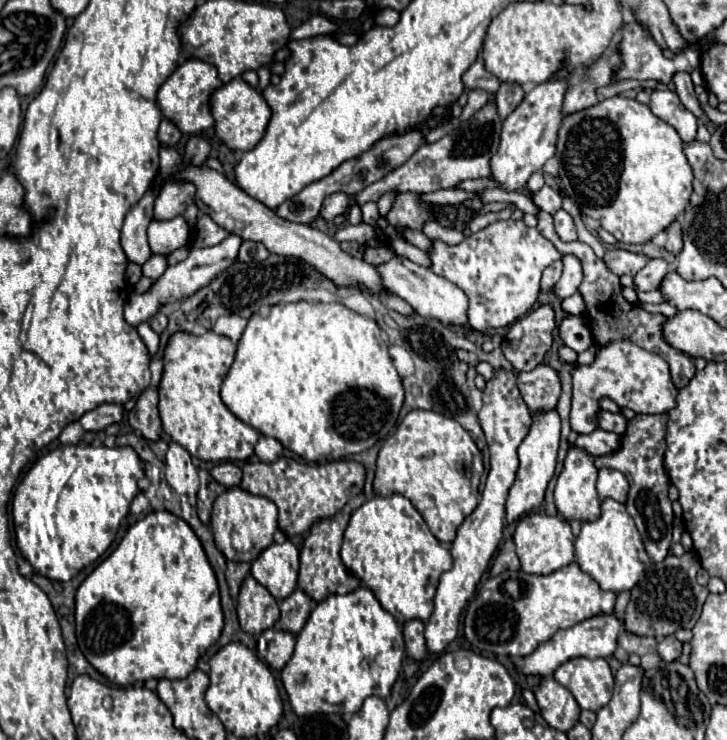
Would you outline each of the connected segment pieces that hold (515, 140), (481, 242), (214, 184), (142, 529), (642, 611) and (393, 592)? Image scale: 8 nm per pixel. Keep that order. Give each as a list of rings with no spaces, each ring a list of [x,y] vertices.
[[[562,70],[550,82],[534,86],[524,96],[524,102],[520,102],[520,106],[502,122],[500,146],[490,162],[490,170],[492,170],[490,178],[494,182],[498,182],[502,190],[506,190],[506,192],[522,190],[526,186],[528,178],[536,170],[542,170],[544,162],[554,156],[558,128],[562,122],[562,100],[568,90],[568,82],[566,82],[568,76],[570,76],[568,70]]]
[[[498,220],[470,238],[464,238],[458,246],[434,240],[430,258],[430,270],[434,274],[448,278],[466,292],[470,300],[468,324],[484,332],[488,328],[510,326],[522,318],[540,294],[540,276],[544,268],[562,258],[562,254],[536,228],[528,228],[522,220]]]
[[[182,166],[182,170],[176,174],[176,178],[192,180],[198,186],[196,188],[196,206],[198,206],[198,210],[210,214],[212,220],[218,226],[222,226],[224,230],[228,230],[230,234],[236,234],[242,240],[262,242],[268,248],[268,252],[272,252],[272,254],[300,258],[302,262],[308,262],[312,268],[320,270],[320,274],[324,274],[324,278],[334,282],[338,288],[342,288],[342,286],[344,288],[358,286],[358,288],[368,290],[374,296],[382,296],[382,294],[388,292],[384,288],[384,284],[382,284],[382,278],[380,278],[376,266],[346,254],[338,246],[338,242],[334,242],[324,232],[320,232],[320,230],[316,230],[312,226],[306,226],[306,224],[296,224],[296,222],[288,222],[288,220],[280,218],[272,208],[268,208],[262,202],[258,202],[252,196],[248,196],[244,190],[234,186],[220,172],[204,168],[204,166],[200,166],[200,168]]]
[[[150,512],[146,518],[138,520],[134,526],[130,526],[130,530],[126,532],[126,536],[122,538],[122,542],[116,546],[116,550],[102,560],[94,572],[80,584],[78,592],[76,592],[76,636],[78,636],[78,646],[82,650],[82,654],[86,656],[86,660],[102,674],[106,676],[112,684],[118,686],[130,686],[132,682],[146,682],[150,678],[162,680],[162,678],[186,678],[194,668],[198,658],[220,638],[224,626],[224,616],[222,616],[222,606],[220,606],[220,592],[218,592],[218,582],[214,576],[214,570],[206,558],[206,552],[198,540],[198,536],[194,534],[194,530],[178,516],[170,514],[170,512]]]
[[[692,552],[682,556],[668,554],[666,560],[654,564],[652,570],[630,590],[630,602],[624,614],[624,630],[636,636],[670,636],[678,628],[694,628],[700,618],[702,604],[710,594],[708,588],[696,582],[698,568],[700,562]]]
[[[392,494],[386,498],[376,496],[364,502],[358,510],[354,510],[348,528],[344,532],[340,556],[348,572],[376,594],[380,604],[396,618],[400,626],[404,626],[408,620],[422,620],[426,624],[426,620],[432,614],[432,602],[434,602],[440,574],[452,568],[452,556],[448,548],[434,538],[420,512],[402,494]]]

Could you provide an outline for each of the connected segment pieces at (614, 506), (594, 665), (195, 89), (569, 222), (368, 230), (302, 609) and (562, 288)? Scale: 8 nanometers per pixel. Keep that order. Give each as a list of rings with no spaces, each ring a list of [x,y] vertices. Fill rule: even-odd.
[[[616,500],[602,502],[602,516],[594,522],[582,522],[582,532],[574,542],[576,564],[594,578],[602,590],[622,592],[630,590],[650,566],[650,558],[644,550],[642,538],[634,526],[634,520],[626,512],[626,506]]]
[[[572,658],[556,670],[554,678],[572,692],[582,710],[598,712],[612,698],[614,676],[604,658]]]
[[[186,60],[180,64],[174,74],[160,86],[156,96],[156,106],[160,108],[162,116],[168,118],[182,134],[198,134],[210,126],[214,126],[214,118],[210,112],[210,94],[220,88],[222,82],[218,80],[218,72],[212,64],[202,60]]]
[[[558,210],[558,212],[554,214],[554,228],[556,228],[556,234],[558,234],[564,242],[576,240],[576,226],[574,226],[572,216],[570,216],[566,210]]]
[[[356,224],[356,226],[344,226],[340,228],[334,238],[338,242],[344,242],[344,240],[354,240],[354,242],[360,242],[360,244],[366,244],[370,238],[374,238],[374,228],[368,226],[368,224]]]
[[[296,588],[288,598],[284,598],[280,602],[282,616],[274,628],[290,632],[290,634],[298,634],[302,630],[302,626],[306,624],[312,608],[314,608],[314,602],[300,588]]]
[[[566,254],[562,258],[562,262],[564,262],[564,270],[562,270],[562,276],[556,282],[554,290],[556,290],[558,298],[568,298],[574,292],[578,292],[578,286],[582,282],[582,266],[580,266],[580,260],[572,254]]]

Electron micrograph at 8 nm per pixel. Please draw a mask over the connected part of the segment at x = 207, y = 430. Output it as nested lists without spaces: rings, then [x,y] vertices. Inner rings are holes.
[[[212,330],[202,336],[178,332],[164,352],[164,376],[160,380],[160,418],[164,432],[192,456],[206,462],[238,462],[254,454],[260,434],[238,420],[220,400],[220,386],[234,362],[236,344]]]

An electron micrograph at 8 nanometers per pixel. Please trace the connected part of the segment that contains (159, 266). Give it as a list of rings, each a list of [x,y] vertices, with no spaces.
[[[152,254],[152,258],[142,264],[142,274],[148,278],[158,278],[158,276],[162,276],[162,272],[166,268],[168,268],[168,256]]]

